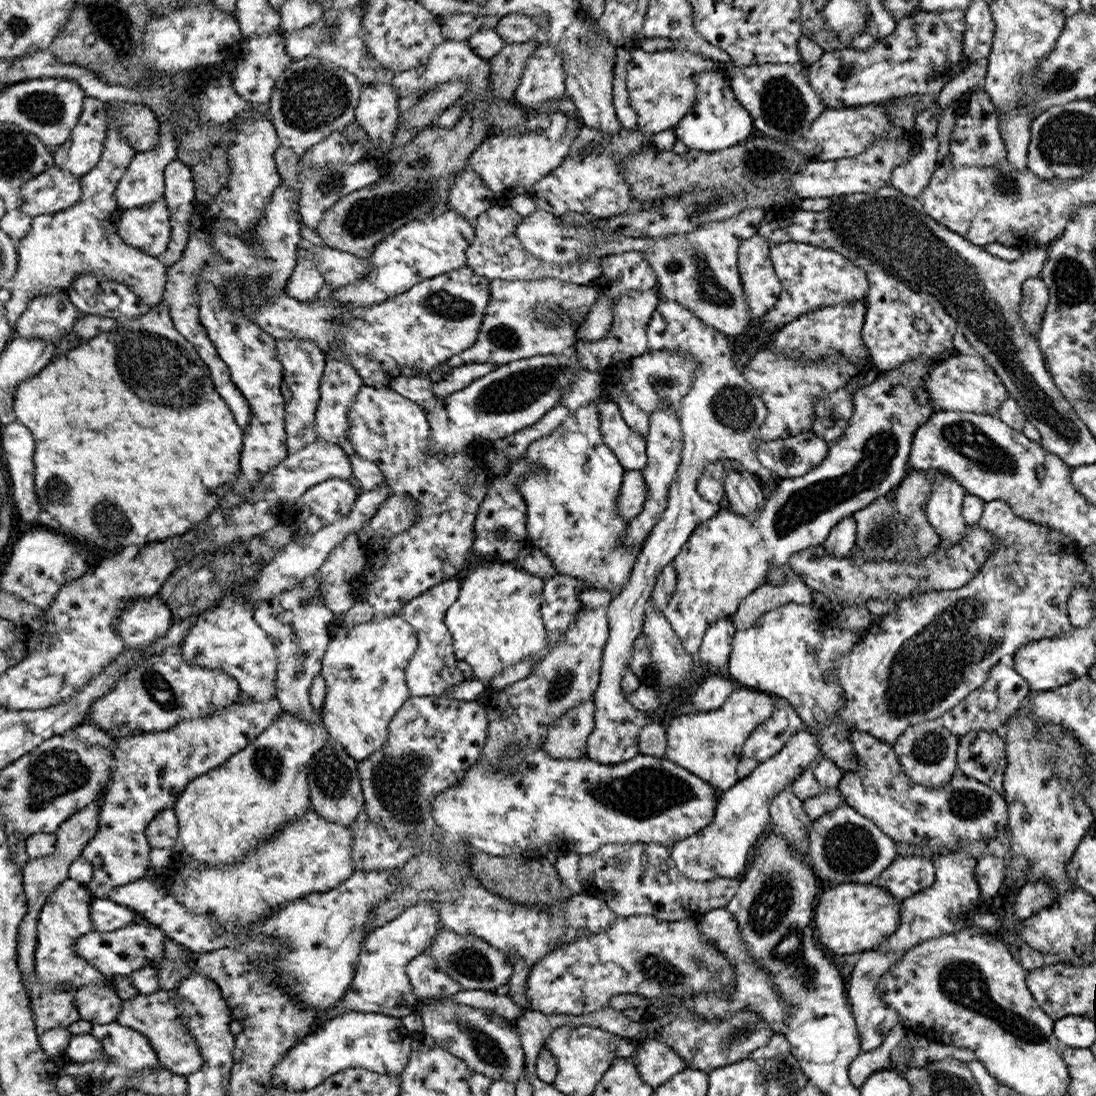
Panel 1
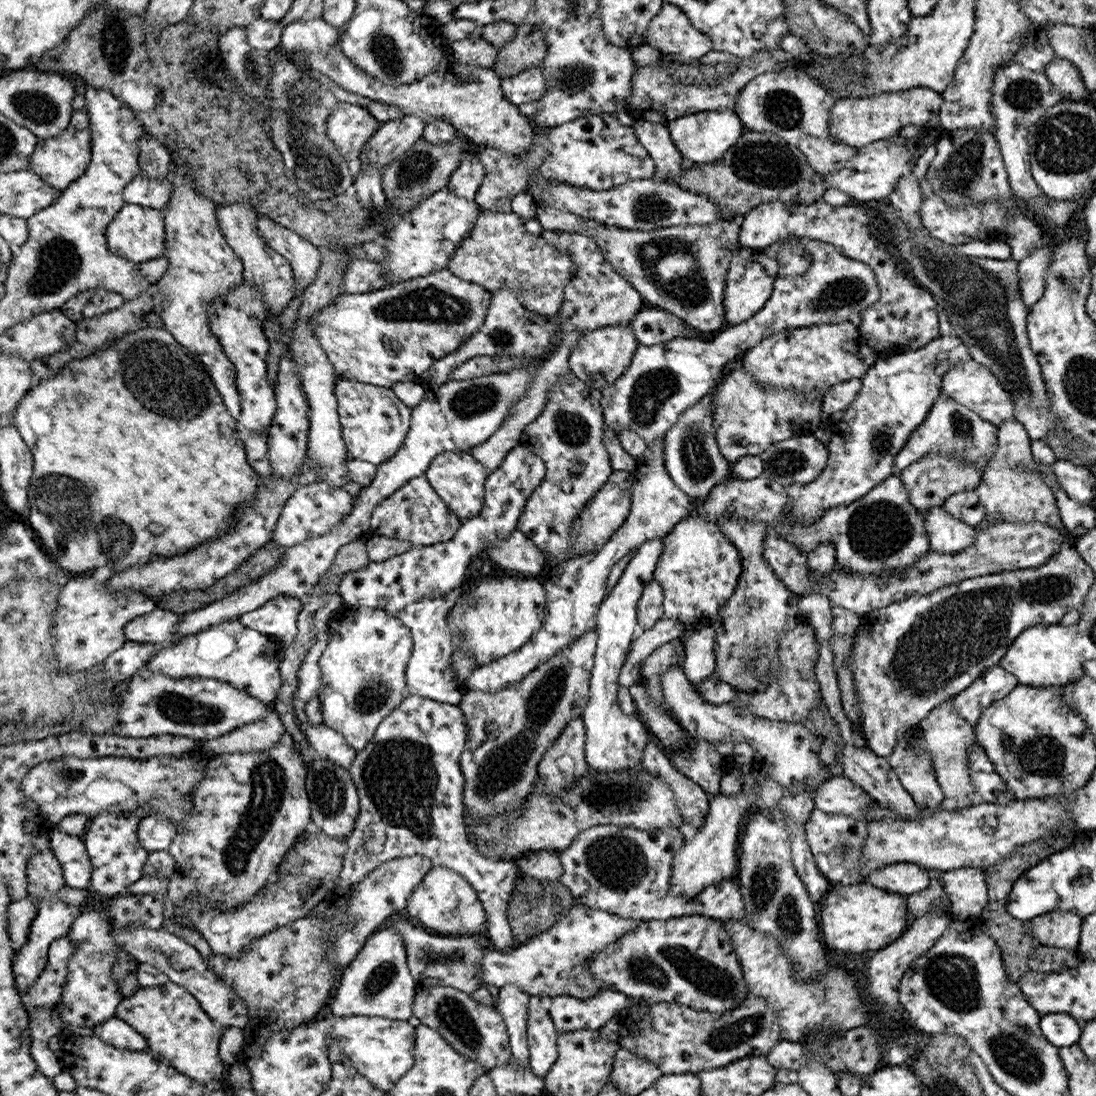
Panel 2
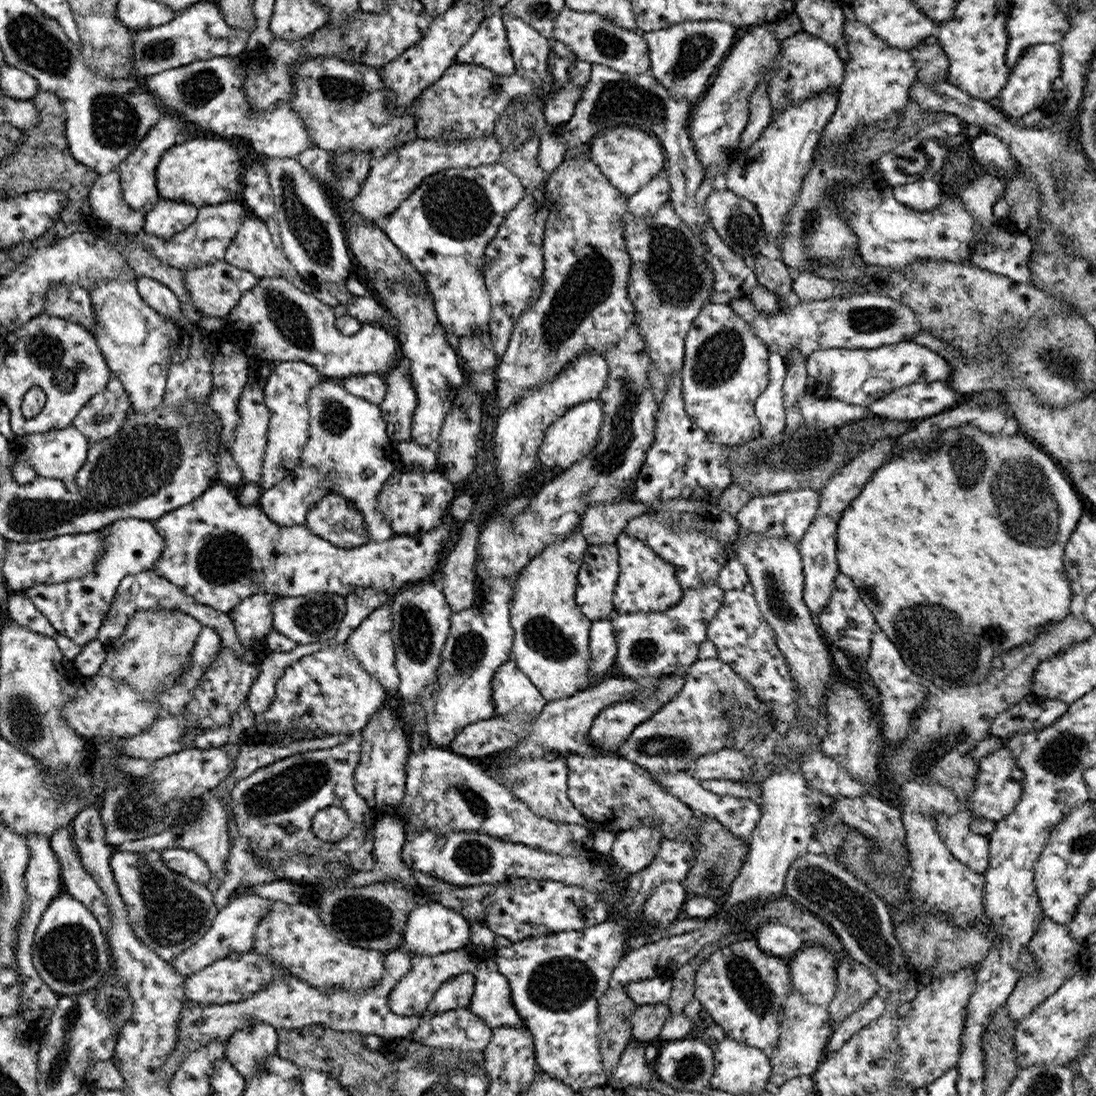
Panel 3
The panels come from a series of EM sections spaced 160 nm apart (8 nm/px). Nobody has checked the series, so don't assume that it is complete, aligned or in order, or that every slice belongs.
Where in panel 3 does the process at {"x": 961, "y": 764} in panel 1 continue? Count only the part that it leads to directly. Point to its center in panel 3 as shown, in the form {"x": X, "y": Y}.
{"x": 71, "y": 301}

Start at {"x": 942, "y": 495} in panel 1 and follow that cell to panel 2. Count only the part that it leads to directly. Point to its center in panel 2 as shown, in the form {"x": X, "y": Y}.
{"x": 947, "y": 535}

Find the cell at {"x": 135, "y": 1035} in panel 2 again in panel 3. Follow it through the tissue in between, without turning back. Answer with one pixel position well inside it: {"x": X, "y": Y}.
{"x": 938, "y": 5}

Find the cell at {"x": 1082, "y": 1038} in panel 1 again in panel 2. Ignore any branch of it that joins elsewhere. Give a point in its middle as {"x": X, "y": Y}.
{"x": 1059, "y": 1029}

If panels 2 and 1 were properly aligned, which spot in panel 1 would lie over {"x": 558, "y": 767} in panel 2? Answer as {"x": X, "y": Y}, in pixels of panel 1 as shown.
{"x": 558, "y": 767}

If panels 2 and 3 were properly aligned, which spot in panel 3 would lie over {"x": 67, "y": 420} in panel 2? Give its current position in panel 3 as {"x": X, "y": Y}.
{"x": 1035, "y": 602}

